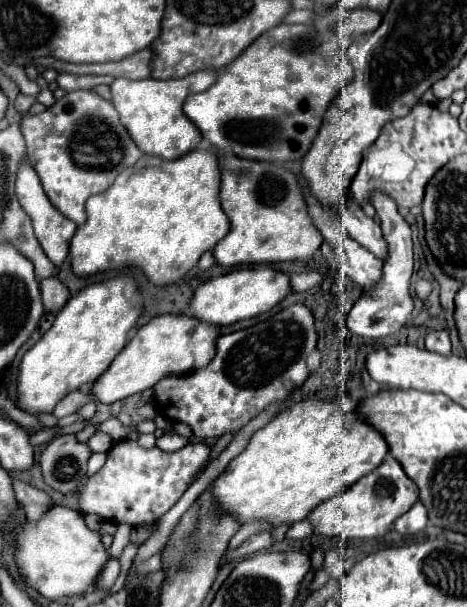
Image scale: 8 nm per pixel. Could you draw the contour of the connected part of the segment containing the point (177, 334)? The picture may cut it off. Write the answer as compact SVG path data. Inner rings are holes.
M162 314L138 328L136 336L124 346L124 350L114 358L110 368L94 382L92 394L102 404L112 404L124 400L132 394L140 394L152 388L166 376L180 376L196 372L200 366L208 366L212 354L216 354L218 326L200 322L198 318L186 314Z

